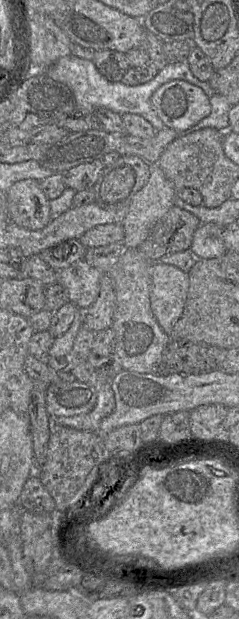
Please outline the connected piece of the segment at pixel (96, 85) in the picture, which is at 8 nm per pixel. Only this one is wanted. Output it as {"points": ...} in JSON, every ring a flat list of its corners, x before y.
{"points":[[71,54,58,59,46,70,46,74,49,78,70,88,74,95,77,114,90,115,97,108,106,108,121,116,126,113,137,114,145,118,156,131,163,129,165,126,152,106,151,97,161,85,172,80,183,80,201,88,208,97,216,94,208,82,200,81,192,74,187,62,162,65,152,80,136,86,125,85,122,81,110,82,100,74,93,61]]}

